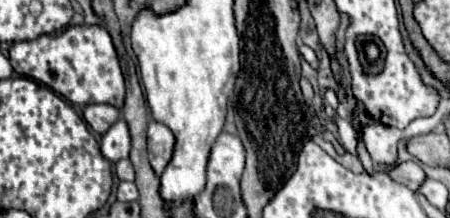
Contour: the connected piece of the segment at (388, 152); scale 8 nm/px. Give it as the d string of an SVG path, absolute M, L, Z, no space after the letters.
M363 123L361 127L361 143L367 147L373 163L391 167L397 159L397 143L407 133L395 127L387 127L383 123Z

